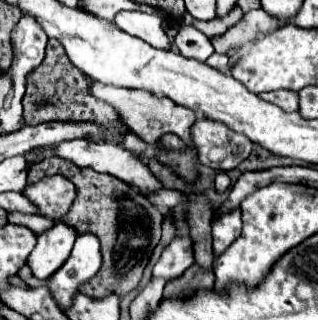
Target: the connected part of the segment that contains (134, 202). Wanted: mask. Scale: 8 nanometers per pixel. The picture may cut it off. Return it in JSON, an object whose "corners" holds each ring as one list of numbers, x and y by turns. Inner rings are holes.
{"corners":[[57,156,31,164,27,170,27,184,33,184,43,176,51,174,61,174,77,186,77,198,69,210,69,216,65,216,63,222,75,226,81,234,95,232,101,238,103,248,101,274,97,274,93,282,87,282,87,286,81,286,81,294,91,298,105,298,109,294,123,296,129,290,133,290,139,284,141,274,149,262,149,256,161,238,163,214,159,212,159,208,153,206,143,194,139,194,123,180,113,178,111,174,99,174,89,168,79,168,77,164,65,162]]}

